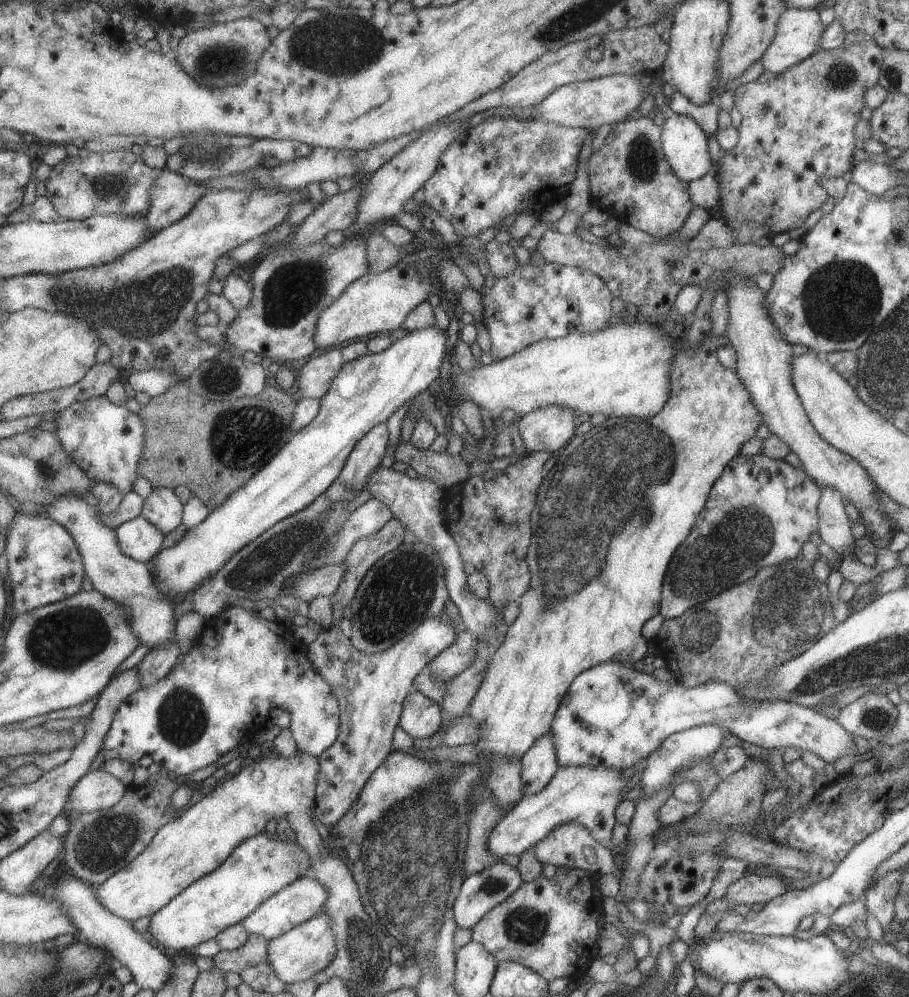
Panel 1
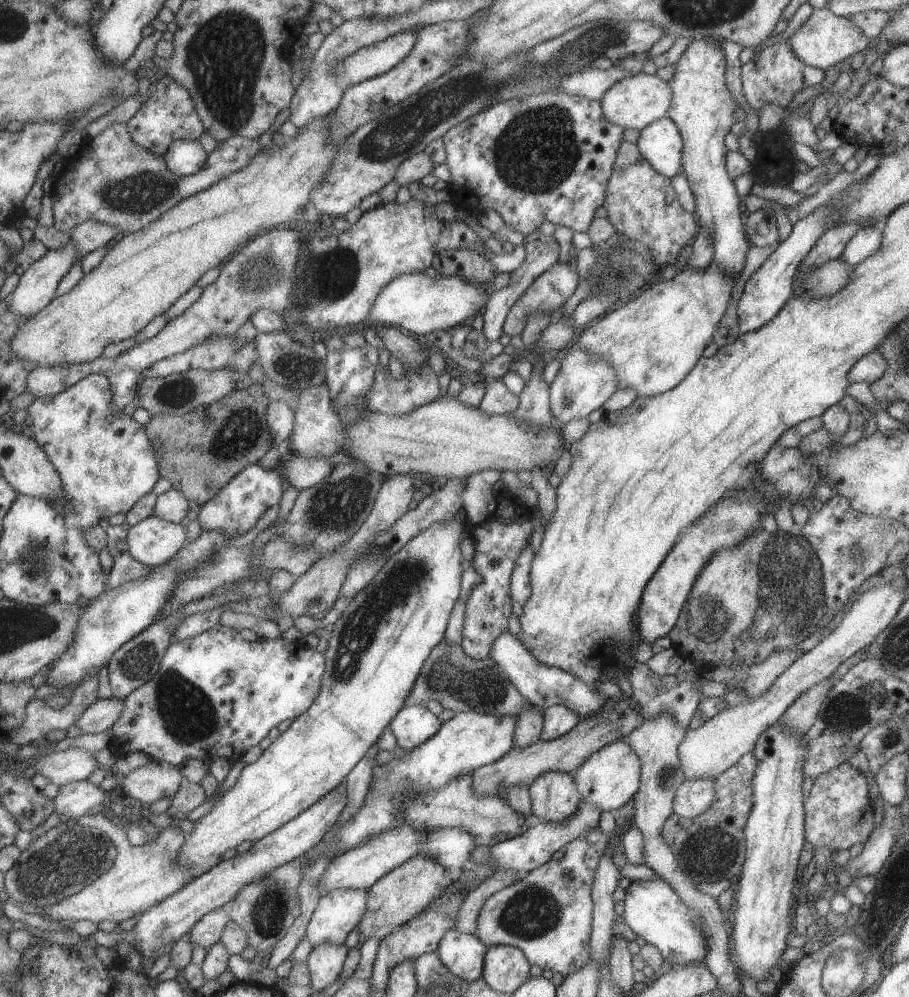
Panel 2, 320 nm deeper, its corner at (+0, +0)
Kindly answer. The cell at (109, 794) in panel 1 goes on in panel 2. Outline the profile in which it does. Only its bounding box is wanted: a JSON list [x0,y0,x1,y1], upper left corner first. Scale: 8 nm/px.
[118,760,182,807]

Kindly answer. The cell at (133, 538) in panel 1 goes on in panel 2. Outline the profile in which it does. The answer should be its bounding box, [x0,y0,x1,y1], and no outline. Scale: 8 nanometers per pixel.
[126,515,185,568]

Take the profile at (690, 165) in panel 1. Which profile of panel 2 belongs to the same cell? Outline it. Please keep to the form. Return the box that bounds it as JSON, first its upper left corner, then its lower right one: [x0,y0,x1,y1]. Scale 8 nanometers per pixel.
[635,117,682,179]

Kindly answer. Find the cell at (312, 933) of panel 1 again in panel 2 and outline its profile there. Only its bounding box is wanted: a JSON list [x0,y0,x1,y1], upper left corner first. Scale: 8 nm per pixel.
[304,888,367,948]

